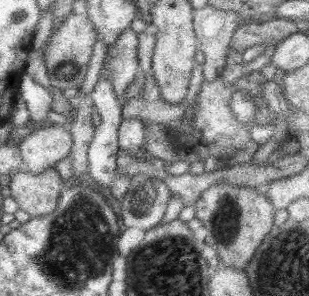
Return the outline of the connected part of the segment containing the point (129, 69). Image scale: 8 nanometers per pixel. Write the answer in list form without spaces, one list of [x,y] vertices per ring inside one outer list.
[[[130,28],[125,29],[121,31],[106,55],[108,58],[106,64],[110,66],[110,82],[114,88],[114,94],[121,104],[127,104],[129,99],[124,99],[122,94],[133,82],[135,73],[139,71],[137,45],[137,33]]]

